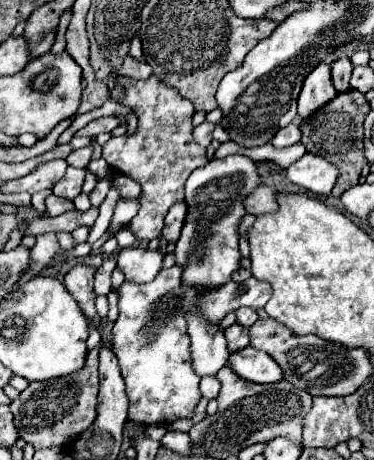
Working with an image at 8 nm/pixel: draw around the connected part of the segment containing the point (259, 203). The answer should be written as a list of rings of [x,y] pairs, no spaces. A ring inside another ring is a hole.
[[[258,186],[254,194],[250,194],[244,200],[244,206],[250,214],[274,214],[278,210],[278,200],[276,200],[276,190],[270,186]]]

